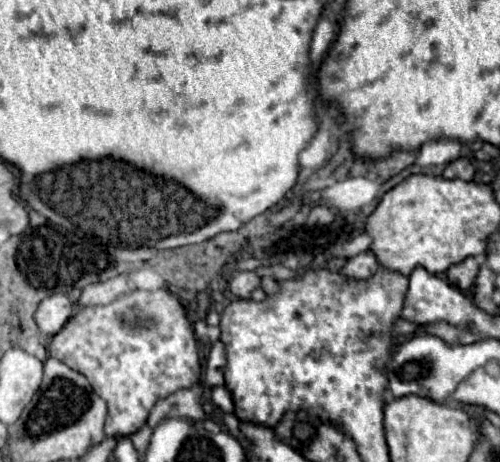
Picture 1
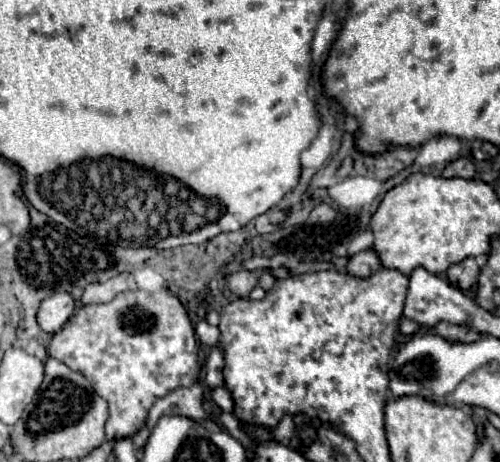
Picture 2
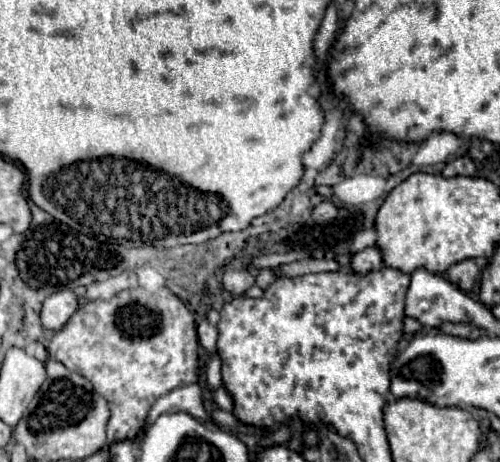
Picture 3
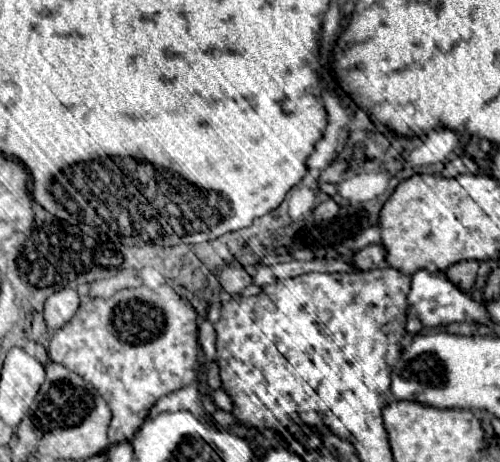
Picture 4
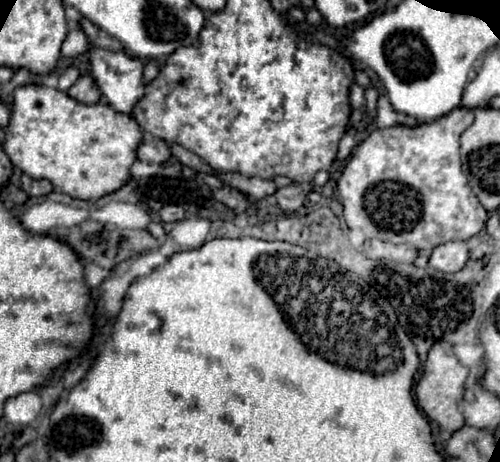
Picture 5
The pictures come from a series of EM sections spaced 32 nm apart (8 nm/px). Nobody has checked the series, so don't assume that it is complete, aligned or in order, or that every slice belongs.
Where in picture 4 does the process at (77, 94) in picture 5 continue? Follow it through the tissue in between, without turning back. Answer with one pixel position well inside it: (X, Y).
(463, 274)

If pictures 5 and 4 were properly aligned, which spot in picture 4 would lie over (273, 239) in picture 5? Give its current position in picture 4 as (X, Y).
(226, 235)

